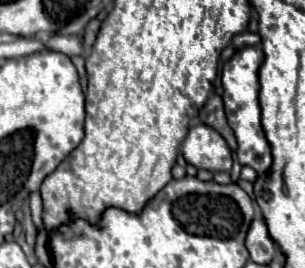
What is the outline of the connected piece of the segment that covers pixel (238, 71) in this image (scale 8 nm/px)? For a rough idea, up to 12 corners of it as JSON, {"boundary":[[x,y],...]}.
{"boundary":[[260,46],[238,50],[222,68],[224,108],[238,160],[270,168],[260,126]]}

